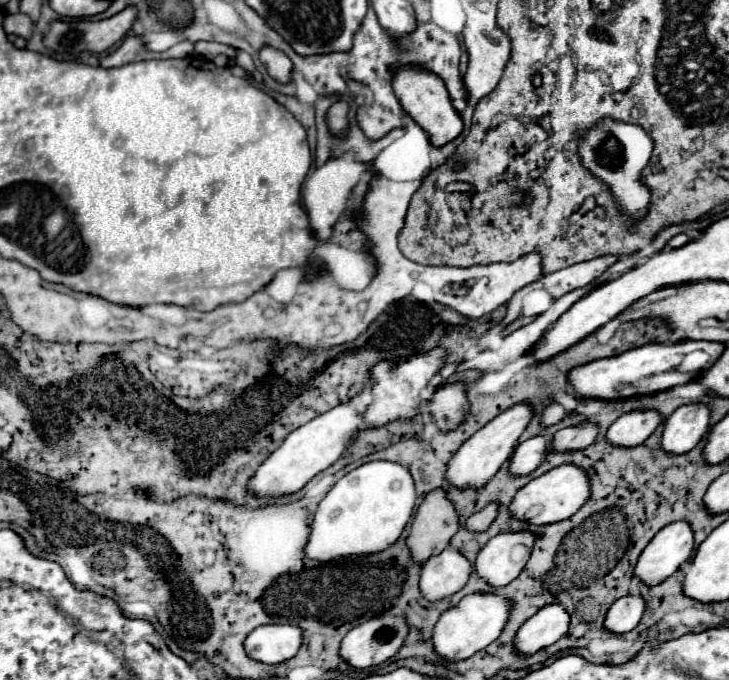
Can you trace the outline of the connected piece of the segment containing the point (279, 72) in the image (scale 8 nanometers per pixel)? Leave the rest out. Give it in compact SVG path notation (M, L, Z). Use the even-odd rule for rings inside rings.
M262 48L260 50L260 62L268 70L268 74L278 80L280 84L288 84L292 80L292 62L286 54L272 50L272 48Z

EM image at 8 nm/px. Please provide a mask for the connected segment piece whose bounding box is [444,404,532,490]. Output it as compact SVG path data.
M516 404L510 410L506 410L500 416L496 416L484 428L480 428L448 460L446 474L444 474L448 486L458 488L458 490L470 490L470 488L478 490L478 488L484 488L494 478L494 474L500 470L500 466L510 458L510 454L512 454L512 450L516 446L516 440L524 432L524 428L530 422L530 418L532 418L530 408L524 406L524 404Z

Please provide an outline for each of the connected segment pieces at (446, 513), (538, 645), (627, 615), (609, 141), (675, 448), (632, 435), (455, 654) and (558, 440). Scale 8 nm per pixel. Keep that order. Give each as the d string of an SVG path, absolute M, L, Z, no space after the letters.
M442 490L430 492L418 506L406 546L412 560L426 562L430 556L440 554L448 548L450 538L458 532L458 516L452 502L442 494Z
M546 606L526 620L514 636L514 650L520 658L530 658L538 650L554 644L568 630L568 614L562 606Z
M638 594L624 596L608 608L602 628L612 634L626 634L632 628L636 628L636 624L644 614L644 608L646 608L646 602L642 600L642 596Z
M608 136L598 148L598 162L604 168L614 168L614 162L620 156L622 156L622 144L614 136Z
M704 404L680 406L664 420L662 450L672 456L686 454L710 430L708 420L710 420L710 412Z
M634 410L620 416L606 432L608 444L616 448L634 448L642 444L662 422L662 416L656 410Z
M494 594L484 596L466 596L456 608L450 608L440 616L440 620L434 626L434 632L430 636L430 642L434 646L434 652L444 662L460 662L470 658L474 652L486 648L490 642L494 642L508 618L508 602Z
M582 424L578 428L564 428L558 430L548 444L546 452L572 452L572 450L584 450L588 448L598 434L596 424Z

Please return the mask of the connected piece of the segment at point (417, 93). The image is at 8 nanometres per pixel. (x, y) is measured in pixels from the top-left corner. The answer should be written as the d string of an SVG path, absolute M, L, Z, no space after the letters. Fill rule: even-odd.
M404 68L394 72L394 92L400 100L404 112L428 134L432 146L440 148L454 138L458 138L464 130L460 114L452 108L452 100L448 96L448 90L444 88L444 82L438 76L432 76L430 72L424 72L422 68Z

